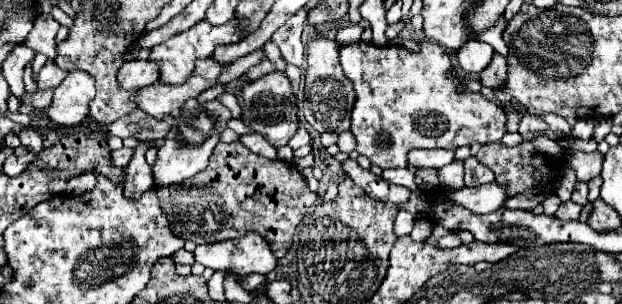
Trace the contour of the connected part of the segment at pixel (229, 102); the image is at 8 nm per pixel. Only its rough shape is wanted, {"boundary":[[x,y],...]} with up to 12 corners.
{"boundary":[[232,93],[218,97],[230,111],[232,117],[240,119],[238,99]]}

